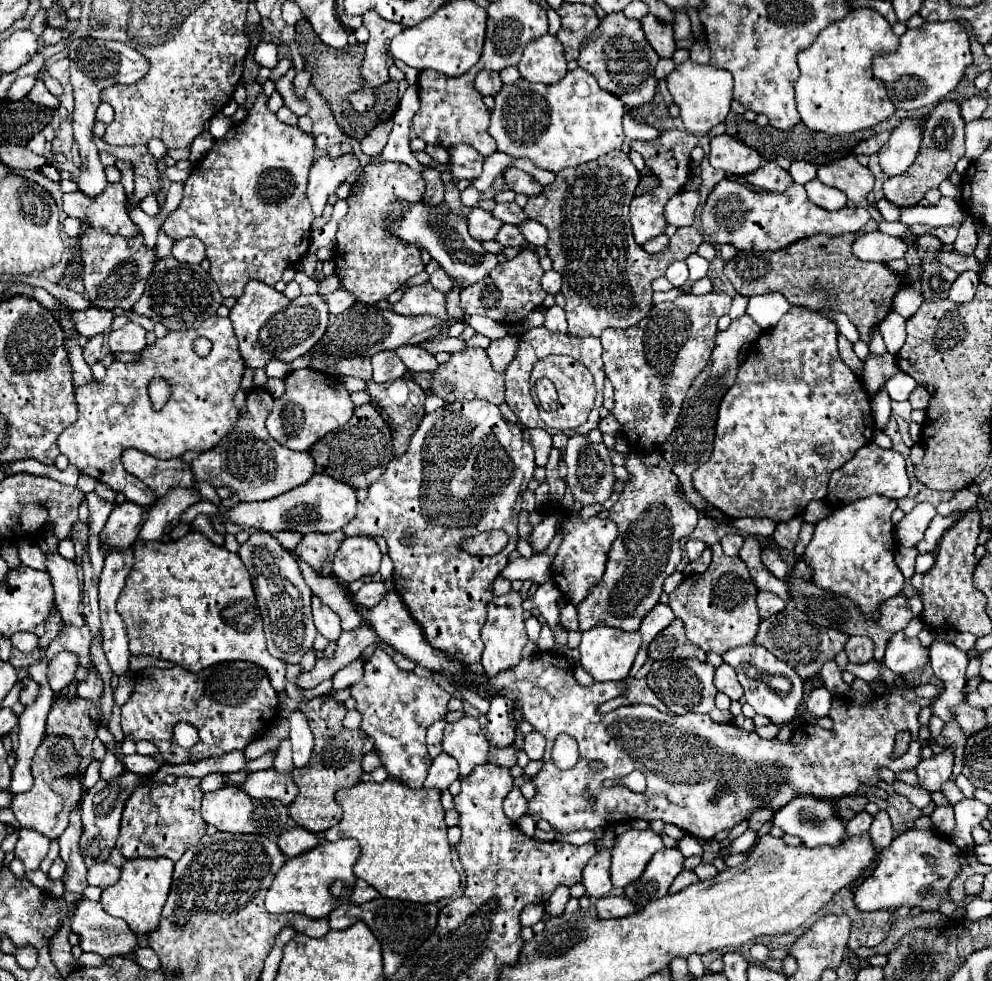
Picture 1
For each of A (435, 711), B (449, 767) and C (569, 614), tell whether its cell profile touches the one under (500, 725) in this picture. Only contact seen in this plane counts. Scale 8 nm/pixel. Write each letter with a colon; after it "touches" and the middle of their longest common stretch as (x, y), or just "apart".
A: apart
B: apart
C: apart

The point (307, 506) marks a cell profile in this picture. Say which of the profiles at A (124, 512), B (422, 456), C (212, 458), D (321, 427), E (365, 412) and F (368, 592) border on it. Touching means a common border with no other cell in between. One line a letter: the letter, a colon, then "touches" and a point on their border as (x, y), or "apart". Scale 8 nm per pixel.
A: apart
B: touches (353, 517)
C: touches (280, 494)
D: apart
E: touches (337, 480)
F: apart

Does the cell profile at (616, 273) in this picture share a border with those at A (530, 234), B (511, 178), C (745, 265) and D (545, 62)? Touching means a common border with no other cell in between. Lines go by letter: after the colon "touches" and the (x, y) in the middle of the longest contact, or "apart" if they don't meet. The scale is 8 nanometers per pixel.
A: touches (543, 226)
B: touches (537, 194)
C: apart
D: apart

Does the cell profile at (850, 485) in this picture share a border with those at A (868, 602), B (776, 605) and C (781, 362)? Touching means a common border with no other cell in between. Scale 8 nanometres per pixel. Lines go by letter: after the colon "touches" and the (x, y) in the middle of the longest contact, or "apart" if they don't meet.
A: touches (864, 498)
B: apart
C: touches (842, 466)

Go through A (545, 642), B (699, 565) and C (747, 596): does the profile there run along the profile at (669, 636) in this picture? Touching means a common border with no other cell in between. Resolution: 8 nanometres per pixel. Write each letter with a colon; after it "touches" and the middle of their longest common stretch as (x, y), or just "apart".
A: apart
B: apart
C: touches (688, 638)

